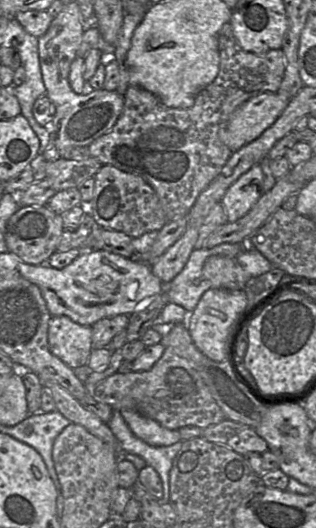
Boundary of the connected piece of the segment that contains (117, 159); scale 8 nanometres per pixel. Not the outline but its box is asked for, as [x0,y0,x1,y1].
[87,22,286,222]

